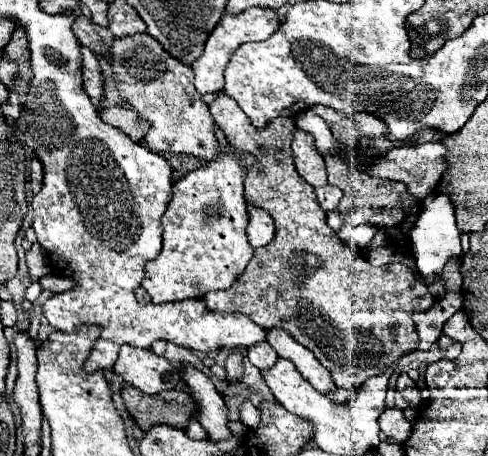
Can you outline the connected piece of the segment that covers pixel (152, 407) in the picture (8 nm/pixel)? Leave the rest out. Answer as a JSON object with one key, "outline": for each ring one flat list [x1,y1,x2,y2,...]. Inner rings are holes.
{"outline":[[124,386,122,398,130,416,144,432,156,424,174,424,174,428,186,428,188,420,196,414,190,394,176,388,150,396,134,386]]}

